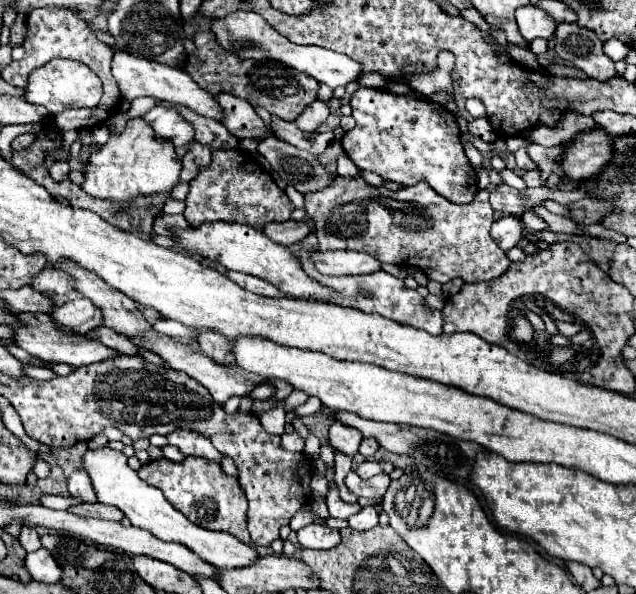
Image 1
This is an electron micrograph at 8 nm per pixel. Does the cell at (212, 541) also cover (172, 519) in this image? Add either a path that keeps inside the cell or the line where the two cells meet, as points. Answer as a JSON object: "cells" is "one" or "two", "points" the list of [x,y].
{"cells":"one","points":[[191,534]]}

